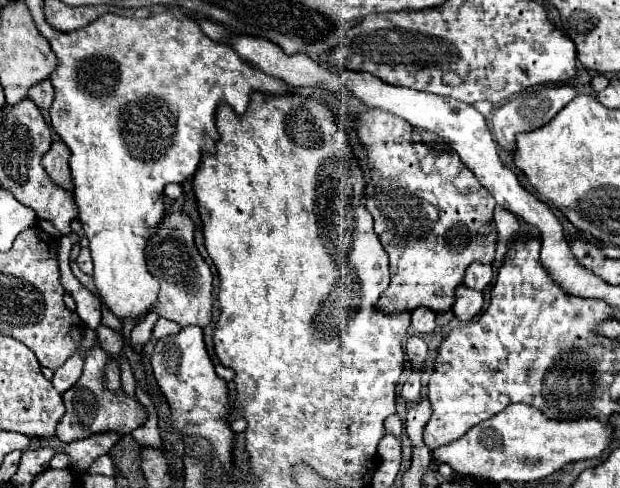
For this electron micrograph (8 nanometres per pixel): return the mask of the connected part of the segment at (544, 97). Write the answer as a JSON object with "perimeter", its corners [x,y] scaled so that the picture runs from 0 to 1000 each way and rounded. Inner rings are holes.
{"perimeter":[[[869,174],[863,203],[853,195],[834,195],[831,203],[818,207],[811,219],[798,223],[798,232],[795,232],[795,277],[798,277],[802,293],[818,309],[831,309],[831,281],[837,273],[863,268],[863,264],[882,256],[924,199],[927,199],[927,182],[918,174],[892,174],[892,178]]]}

